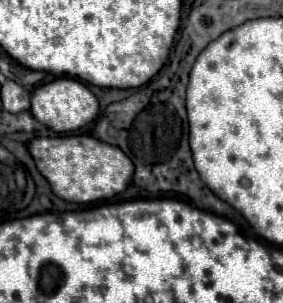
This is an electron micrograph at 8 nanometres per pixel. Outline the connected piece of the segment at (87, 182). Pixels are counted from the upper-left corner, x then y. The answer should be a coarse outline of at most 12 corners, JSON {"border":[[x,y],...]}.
{"border":[[93,136],[35,138],[29,152],[55,196],[89,204],[135,172]]}

